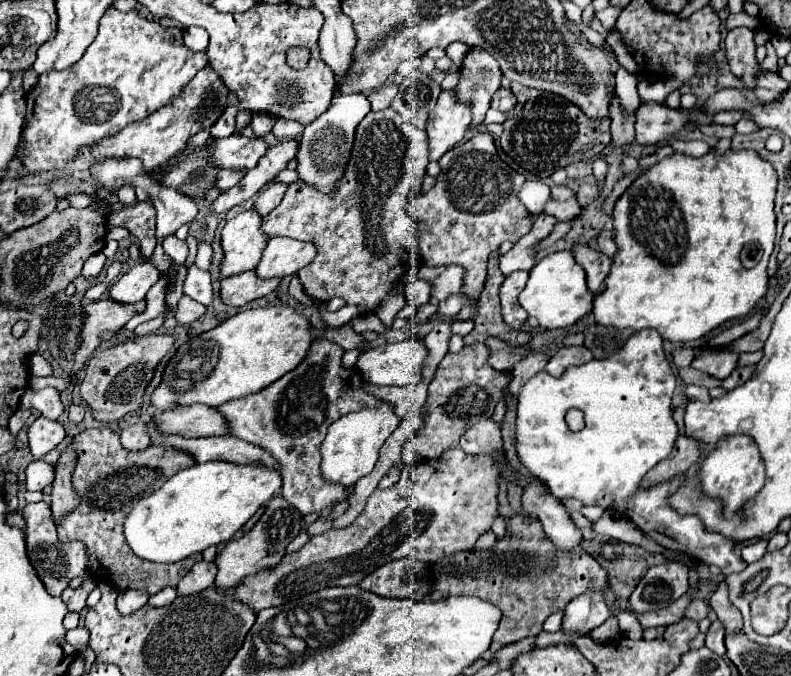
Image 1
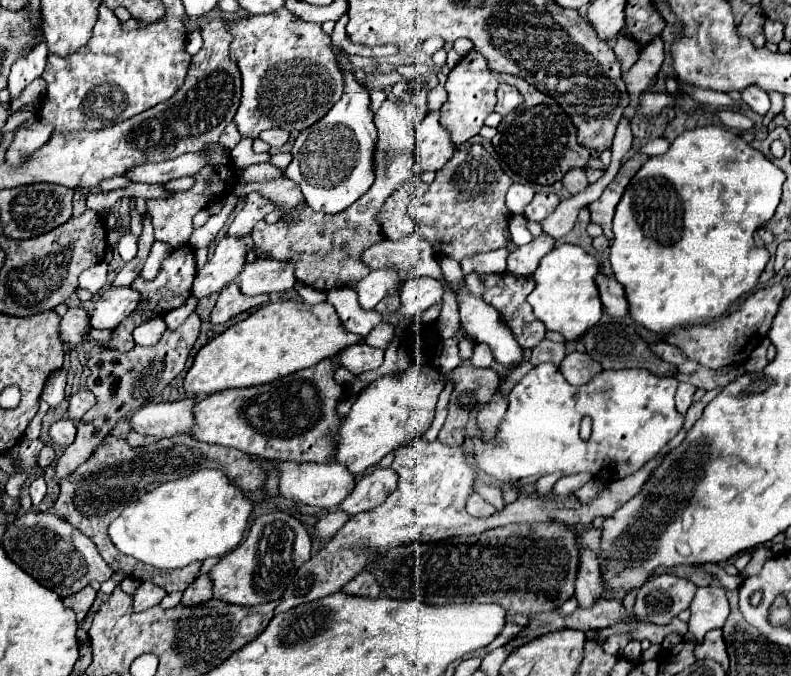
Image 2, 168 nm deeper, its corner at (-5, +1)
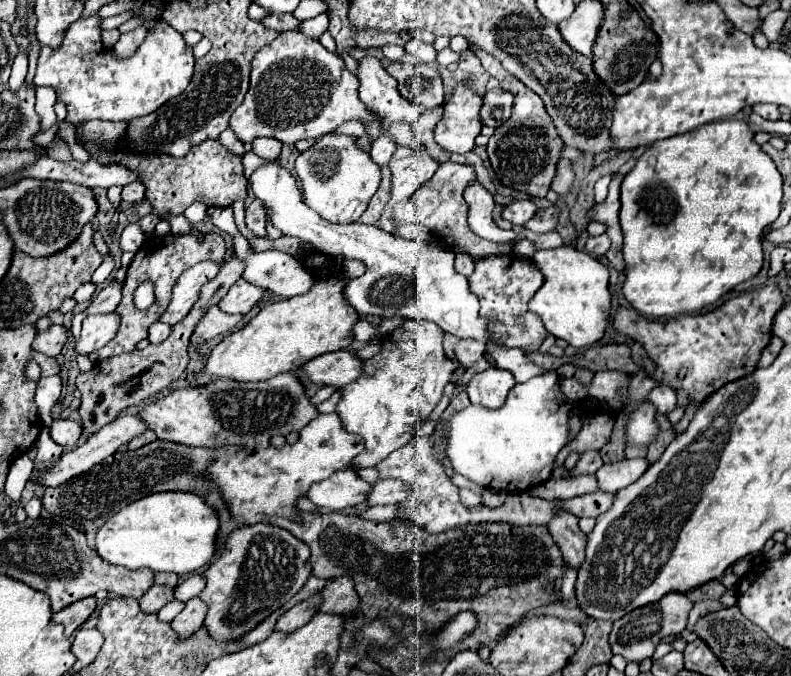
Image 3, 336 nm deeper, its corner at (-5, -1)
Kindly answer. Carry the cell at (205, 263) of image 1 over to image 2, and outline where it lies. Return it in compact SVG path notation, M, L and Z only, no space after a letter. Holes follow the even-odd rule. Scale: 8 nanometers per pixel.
M235 194L227 196L227 198L225 198L225 204L223 204L223 208L221 208L221 212L219 212L219 214L211 216L203 226L193 228L191 238L189 238L189 244L191 244L193 248L209 246L209 244L217 238L217 234L221 232L221 228L223 228L225 220L229 218L229 214L233 212L233 208L235 208L235 206L237 206L237 196L235 196Z

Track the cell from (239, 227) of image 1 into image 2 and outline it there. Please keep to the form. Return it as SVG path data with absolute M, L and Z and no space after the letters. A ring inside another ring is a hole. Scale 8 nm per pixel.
M227 236L223 238L217 248L213 258L197 270L197 276L191 286L191 296L197 300L207 298L215 292L221 292L223 286L233 282L239 272L245 266L245 244L237 236Z

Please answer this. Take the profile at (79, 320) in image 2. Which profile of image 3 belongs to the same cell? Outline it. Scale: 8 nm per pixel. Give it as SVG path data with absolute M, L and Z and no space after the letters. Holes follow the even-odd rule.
M55 324L47 328L45 332L39 332L39 336L33 342L33 350L43 352L47 356L57 356L61 354L65 342L67 342L67 328L63 324Z

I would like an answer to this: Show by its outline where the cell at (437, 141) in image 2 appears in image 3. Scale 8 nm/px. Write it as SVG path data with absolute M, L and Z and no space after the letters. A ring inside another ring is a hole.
M399 146L391 158L389 164L393 172L393 190L391 190L391 200L387 208L383 210L381 216L381 230L393 232L391 224L391 210L399 200L405 200L415 194L419 186L423 186L431 176L437 172L439 162L429 156L427 150L411 148L411 146Z

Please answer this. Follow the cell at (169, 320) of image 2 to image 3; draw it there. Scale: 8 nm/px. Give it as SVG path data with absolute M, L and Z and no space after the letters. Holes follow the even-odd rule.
M155 322L151 328L149 328L149 340L153 344L157 342L163 342L167 338L167 334L171 334L171 326L165 326L163 322Z

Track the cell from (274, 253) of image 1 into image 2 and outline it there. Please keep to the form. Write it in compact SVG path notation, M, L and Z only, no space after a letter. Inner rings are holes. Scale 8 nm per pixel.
M263 260L263 264L247 264L237 276L237 284L245 296L257 296L293 288L295 276L291 264L279 260Z

